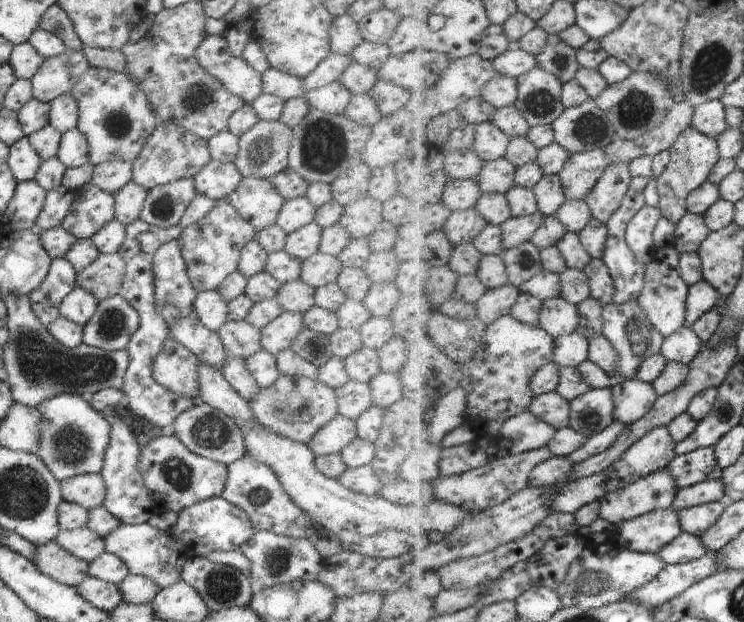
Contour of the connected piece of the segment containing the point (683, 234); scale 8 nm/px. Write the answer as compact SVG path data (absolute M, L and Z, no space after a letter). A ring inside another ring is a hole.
M688 213L676 225L675 247L681 252L698 253L711 230L706 222L706 215Z

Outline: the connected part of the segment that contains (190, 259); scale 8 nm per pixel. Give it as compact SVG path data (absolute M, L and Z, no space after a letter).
M220 199L204 218L181 229L178 248L192 288L206 292L217 290L225 278L237 271L242 249L256 236L257 231L236 212L236 208L227 199Z

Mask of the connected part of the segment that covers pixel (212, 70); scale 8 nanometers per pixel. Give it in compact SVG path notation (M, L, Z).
M206 35L200 42L200 46L196 48L196 60L210 76L214 76L218 82L222 82L222 86L228 90L229 94L235 94L238 98L242 98L246 104L252 104L263 93L262 75L258 74L243 57L232 56L228 52L228 39L222 38L222 35Z

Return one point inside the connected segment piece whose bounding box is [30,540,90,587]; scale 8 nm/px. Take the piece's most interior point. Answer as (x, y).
(51, 559)

